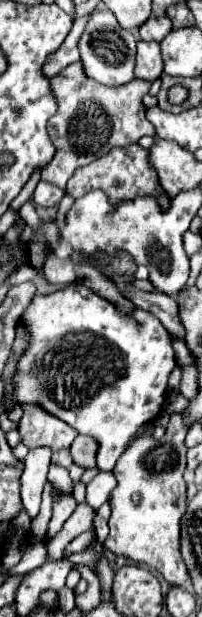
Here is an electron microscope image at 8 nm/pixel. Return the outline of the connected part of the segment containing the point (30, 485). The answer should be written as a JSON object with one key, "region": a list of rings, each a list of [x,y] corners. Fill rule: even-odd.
{"region":[[[35,448],[29,450],[23,462],[23,476],[21,476],[21,500],[23,508],[29,512],[31,518],[37,516],[41,504],[41,492],[47,482],[51,450],[49,448]]]}

